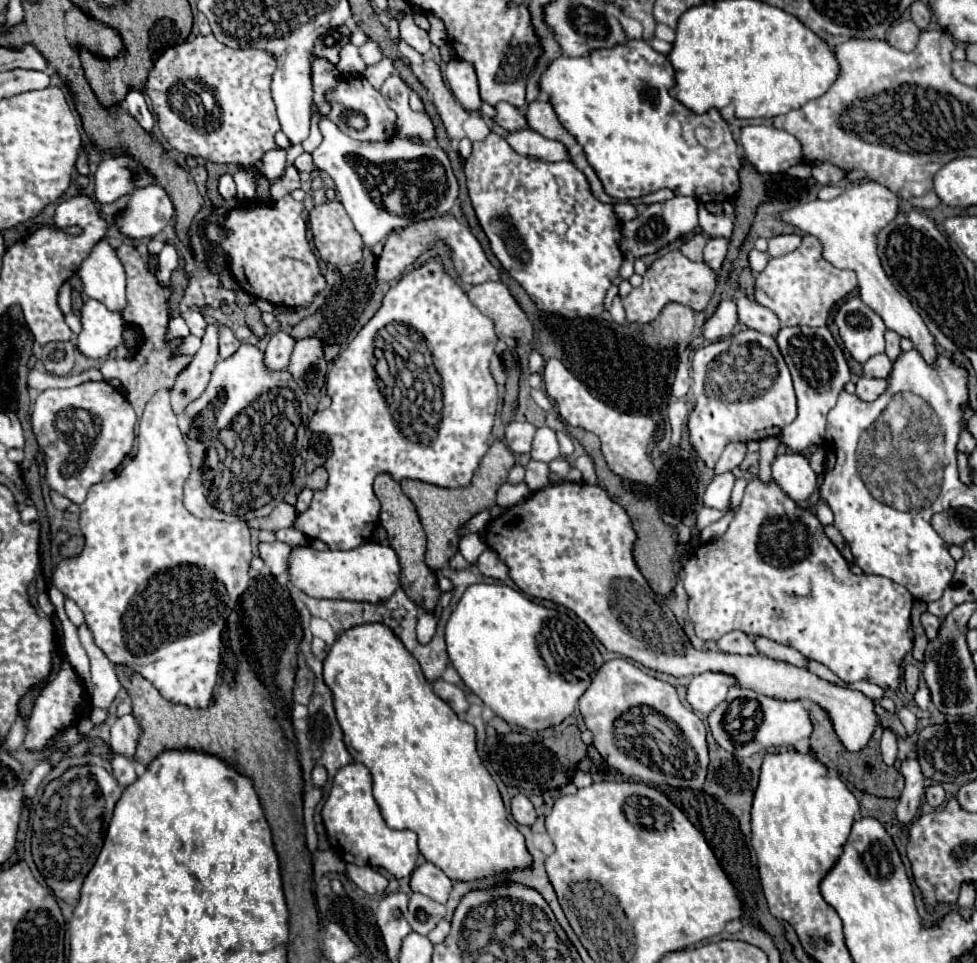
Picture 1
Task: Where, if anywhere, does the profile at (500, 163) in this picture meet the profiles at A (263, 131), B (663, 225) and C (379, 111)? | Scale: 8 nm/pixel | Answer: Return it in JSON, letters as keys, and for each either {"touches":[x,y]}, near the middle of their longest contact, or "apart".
{"A":"apart","B":{"touches":[620,249]},"C":"apart"}

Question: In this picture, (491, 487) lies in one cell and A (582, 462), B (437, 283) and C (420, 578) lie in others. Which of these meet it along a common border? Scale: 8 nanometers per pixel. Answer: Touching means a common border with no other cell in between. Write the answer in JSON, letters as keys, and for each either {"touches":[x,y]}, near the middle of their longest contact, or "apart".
{"A":"apart","B":{"touches":[457,487]},"C":{"touches":[421,526]}}

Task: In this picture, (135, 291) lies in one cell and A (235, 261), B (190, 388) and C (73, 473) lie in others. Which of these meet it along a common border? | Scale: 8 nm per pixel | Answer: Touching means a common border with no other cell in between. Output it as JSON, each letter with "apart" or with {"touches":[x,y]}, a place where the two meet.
{"A":"apart","B":{"touches":[179,373]},"C":{"touches":[130,404]}}

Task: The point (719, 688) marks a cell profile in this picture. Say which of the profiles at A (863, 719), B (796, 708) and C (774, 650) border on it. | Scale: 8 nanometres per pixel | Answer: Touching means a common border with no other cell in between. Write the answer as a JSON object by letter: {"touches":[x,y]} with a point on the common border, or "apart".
{"A":{"touches":[717,672]},"B":{"touches":[723,701]},"C":"apart"}

